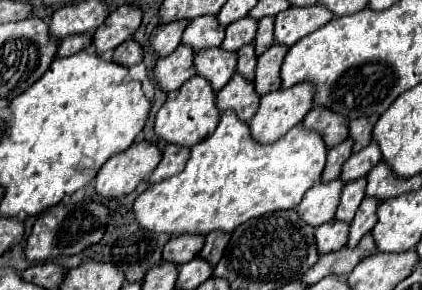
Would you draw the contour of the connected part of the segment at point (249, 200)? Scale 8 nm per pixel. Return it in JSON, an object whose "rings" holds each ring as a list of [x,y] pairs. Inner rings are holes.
{"rings":[[[233,110],[223,112],[217,130],[207,136],[203,142],[191,148],[191,158],[183,172],[161,180],[159,184],[149,186],[133,204],[135,218],[139,226],[153,232],[167,232],[167,234],[207,234],[211,230],[233,232],[243,222],[263,216],[275,210],[289,210],[297,208],[303,194],[321,178],[321,172],[327,162],[327,146],[323,138],[315,132],[305,128],[303,124],[293,126],[283,138],[273,144],[259,144],[253,140],[249,126],[239,120]]]}

